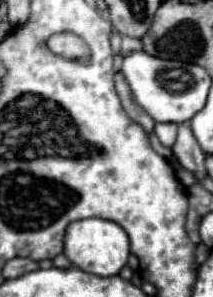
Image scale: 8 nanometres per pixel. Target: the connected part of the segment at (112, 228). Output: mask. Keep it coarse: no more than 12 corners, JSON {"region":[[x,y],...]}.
{"region":[[75,220],[63,254],[83,272],[115,276],[127,264],[125,230]]}

